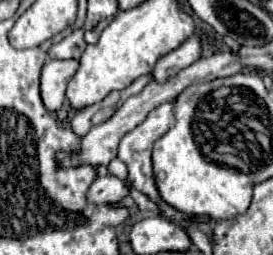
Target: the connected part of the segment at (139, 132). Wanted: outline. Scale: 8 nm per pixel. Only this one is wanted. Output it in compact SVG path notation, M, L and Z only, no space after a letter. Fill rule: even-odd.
M163 103L163 105L159 105L157 109L153 109L153 111L149 113L149 117L147 117L141 125L137 125L133 131L129 131L129 133L121 139L121 143L119 143L119 155L117 155L117 157L127 165L131 185L133 185L137 191L145 193L153 203L157 203L157 205L159 205L159 211L161 211L161 215L163 215L165 219L171 219L171 221L175 221L175 223L179 223L179 221L189 221L189 223L193 223L199 231L203 231L209 239L213 239L211 219L207 219L207 217L189 217L189 215L181 213L179 209L173 209L171 205L167 205L167 203L161 199L161 195L159 195L159 191L157 191L155 177L153 177L153 167L151 167L151 149L153 149L153 143L173 127L173 121L175 121L173 103Z

